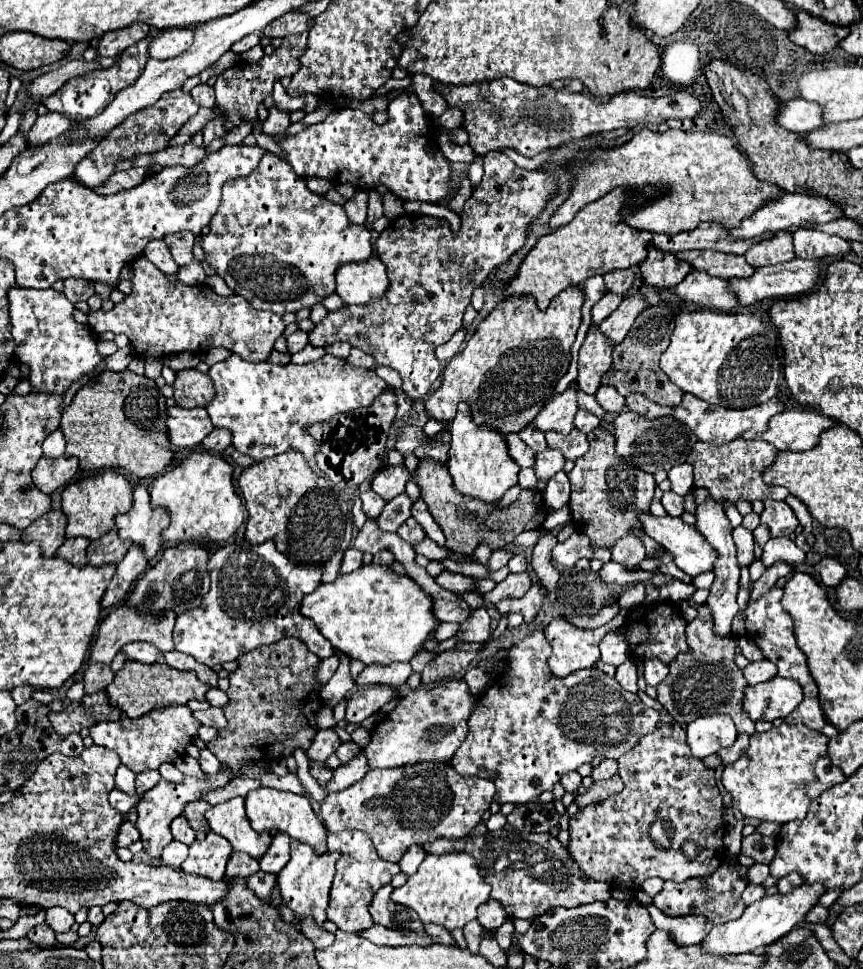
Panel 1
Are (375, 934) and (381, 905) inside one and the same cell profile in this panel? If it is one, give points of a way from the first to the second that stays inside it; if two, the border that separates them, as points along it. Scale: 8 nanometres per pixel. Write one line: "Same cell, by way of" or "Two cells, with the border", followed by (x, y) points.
Two cells, with the border (374, 924), (383, 925), (383, 927), (387, 927), (387, 929), (394, 929), (402, 932), (417, 932), (418, 934), (422, 934), (422, 932), (424, 932)

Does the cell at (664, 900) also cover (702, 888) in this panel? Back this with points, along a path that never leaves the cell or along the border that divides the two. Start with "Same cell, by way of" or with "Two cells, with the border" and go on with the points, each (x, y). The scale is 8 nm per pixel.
Same cell, by way of (674, 899)

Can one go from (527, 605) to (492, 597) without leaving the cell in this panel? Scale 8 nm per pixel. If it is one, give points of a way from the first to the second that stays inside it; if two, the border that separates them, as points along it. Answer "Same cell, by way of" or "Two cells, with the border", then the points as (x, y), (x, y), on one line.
Two cells, with the border (495, 605), (506, 598), (520, 599), (524, 597), (532, 587), (532, 584)

